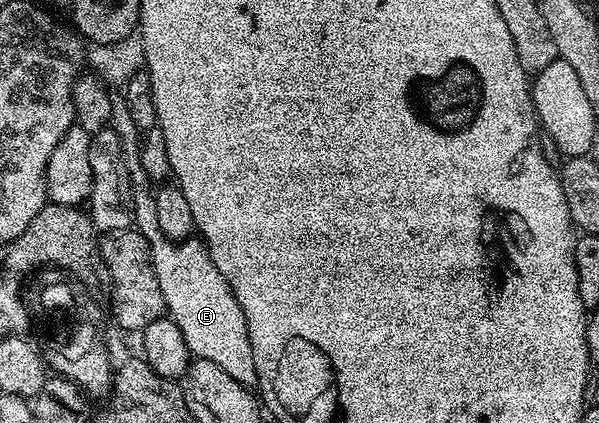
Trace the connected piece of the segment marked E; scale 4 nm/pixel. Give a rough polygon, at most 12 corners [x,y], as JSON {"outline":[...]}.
{"outline":[[123,91],[110,127],[132,176],[134,227],[195,359],[255,385],[242,306],[203,243],[167,240]]}

